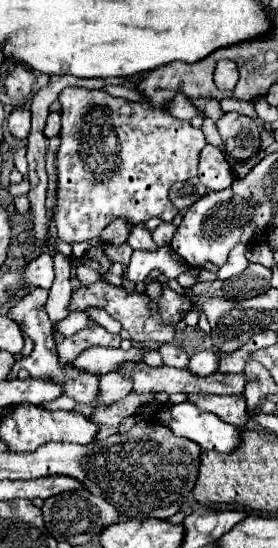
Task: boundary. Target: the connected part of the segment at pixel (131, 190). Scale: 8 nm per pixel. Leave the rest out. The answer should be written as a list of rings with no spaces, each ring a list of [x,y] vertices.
[[[65,88],[59,94],[59,102],[61,102],[61,116],[63,116],[63,128],[61,128],[61,146],[57,150],[57,206],[55,206],[55,214],[53,214],[53,222],[57,226],[57,236],[69,244],[75,242],[85,242],[85,240],[97,240],[99,232],[119,220],[125,218],[129,224],[139,224],[139,222],[147,222],[149,218],[157,216],[165,222],[171,222],[177,214],[179,208],[173,206],[173,202],[169,200],[169,190],[175,182],[187,182],[189,178],[197,176],[197,160],[199,160],[199,152],[203,148],[205,136],[201,132],[201,128],[193,128],[189,122],[177,120],[173,118],[167,110],[159,110],[159,108],[151,108],[151,104],[147,102],[131,102],[125,98],[113,98],[103,90],[87,90],[87,88]]]

